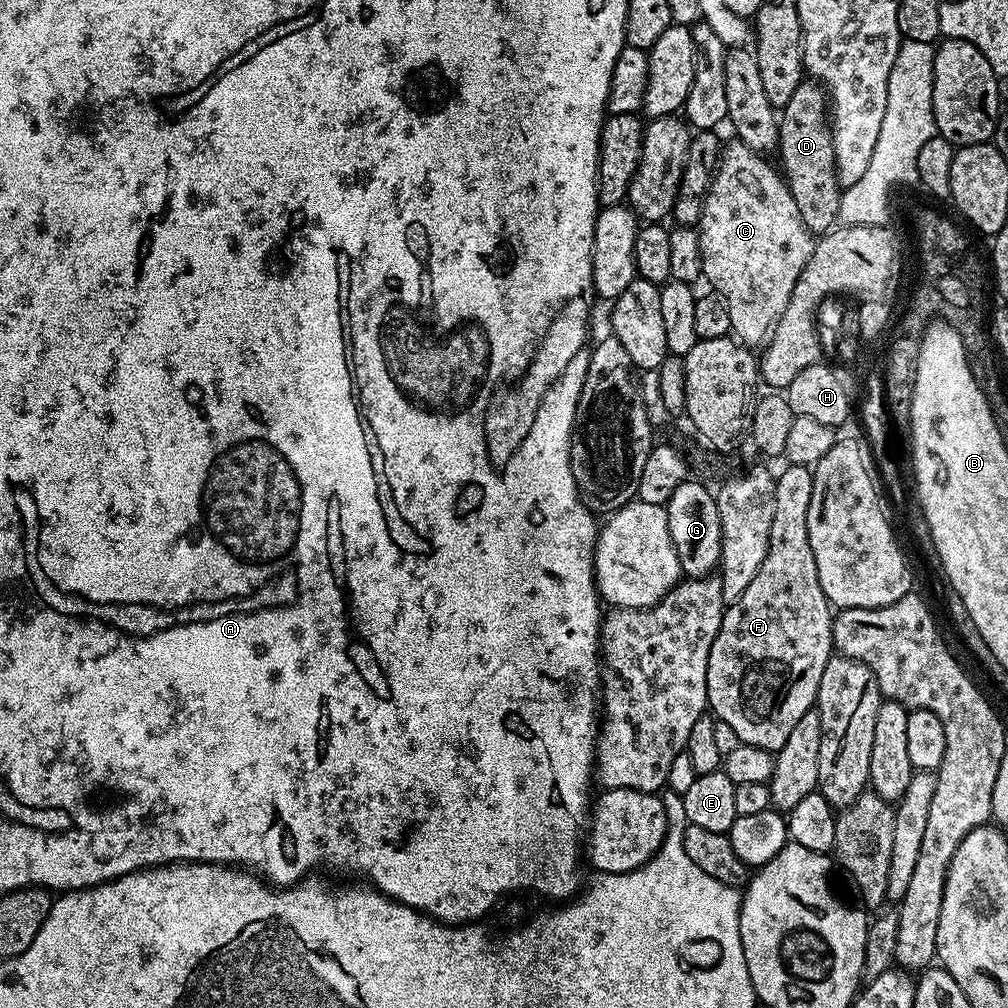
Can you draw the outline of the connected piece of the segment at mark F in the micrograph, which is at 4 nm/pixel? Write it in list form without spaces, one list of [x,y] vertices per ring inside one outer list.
[[[790,463],[783,467],[774,486],[774,523],[770,526],[766,558],[762,558],[762,566],[758,566],[758,574],[754,574],[750,586],[746,586],[742,598],[725,607],[722,626],[718,626],[714,646],[710,646],[710,662],[706,666],[706,694],[711,715],[731,726],[741,744],[758,746],[773,754],[786,746],[786,738],[790,738],[802,714],[813,711],[822,670],[826,670],[826,662],[834,655],[834,609],[826,594],[822,594],[818,562],[814,562],[810,530],[806,530],[806,512],[810,510],[810,494],[814,491],[812,468]]]

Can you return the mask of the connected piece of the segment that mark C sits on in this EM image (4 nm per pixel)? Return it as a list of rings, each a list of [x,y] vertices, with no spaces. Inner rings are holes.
[[[732,138],[728,144],[723,145],[720,154],[720,163],[714,169],[712,184],[708,187],[708,192],[704,196],[704,209],[700,211],[700,223],[698,231],[700,233],[700,267],[703,279],[709,280],[711,287],[724,297],[726,306],[730,310],[730,322],[735,339],[745,346],[760,346],[767,341],[771,331],[776,327],[777,320],[786,310],[786,302],[790,302],[790,294],[794,294],[794,282],[798,282],[798,274],[806,266],[806,262],[812,256],[814,247],[813,233],[802,222],[802,214],[798,214],[798,206],[794,206],[794,198],[790,194],[787,184],[784,183],[783,175],[775,167],[767,164],[765,157],[759,152],[755,152],[750,146],[746,146],[741,140]]]

